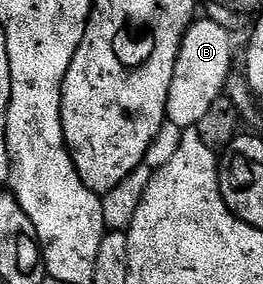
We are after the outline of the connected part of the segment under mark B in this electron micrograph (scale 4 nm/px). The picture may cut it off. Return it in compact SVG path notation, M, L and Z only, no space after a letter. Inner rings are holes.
M210 20L192 21L181 40L177 62L173 68L173 84L169 84L167 121L184 128L194 128L209 108L224 93L231 70L232 35Z

